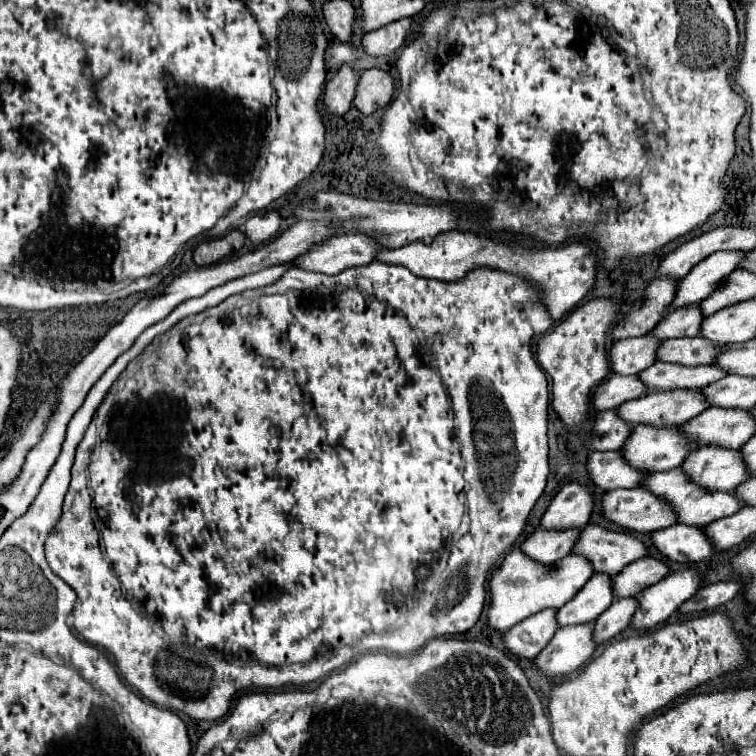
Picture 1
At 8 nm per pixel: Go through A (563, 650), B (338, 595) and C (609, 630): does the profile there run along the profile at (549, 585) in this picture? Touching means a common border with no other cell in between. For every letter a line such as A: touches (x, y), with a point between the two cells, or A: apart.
A: apart
B: touches (498, 563)
C: apart

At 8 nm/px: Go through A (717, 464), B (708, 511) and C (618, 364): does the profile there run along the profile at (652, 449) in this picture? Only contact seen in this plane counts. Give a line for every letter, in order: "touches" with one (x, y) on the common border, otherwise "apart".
A: touches (684, 458)
B: touches (663, 470)
C: apart

